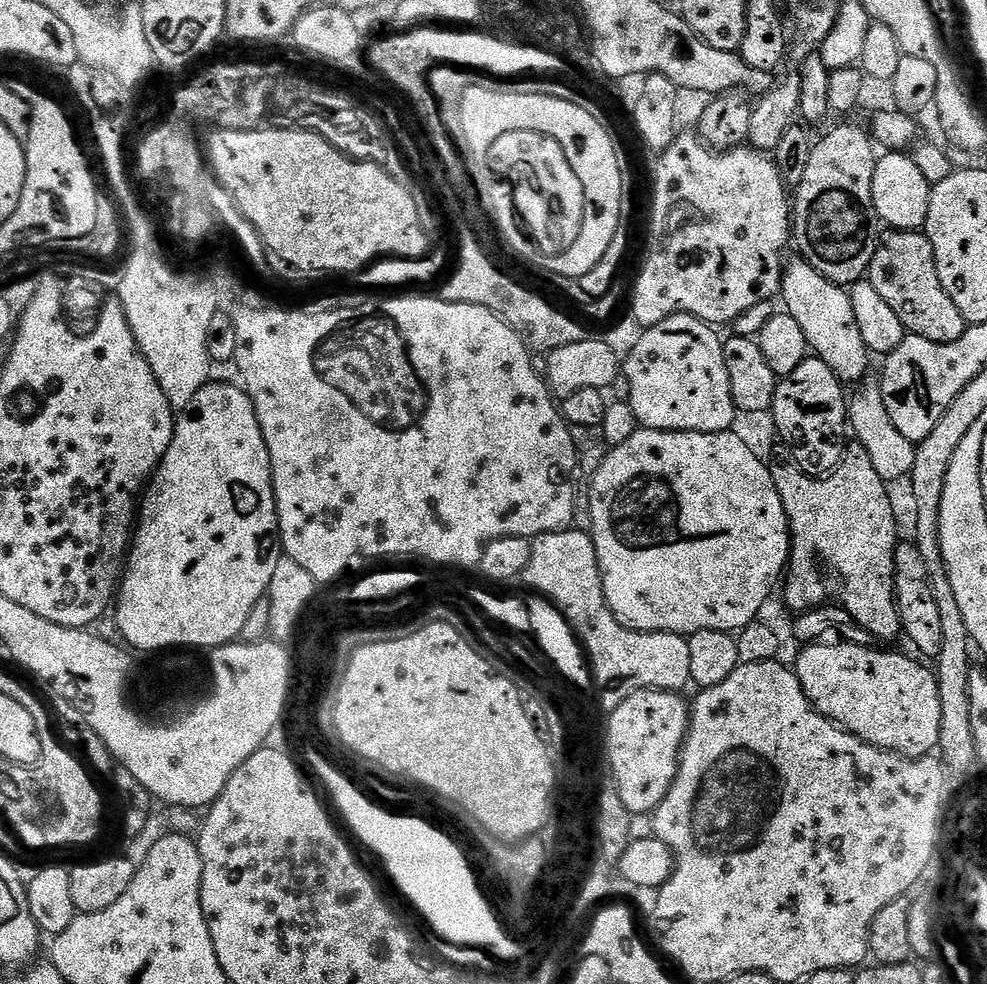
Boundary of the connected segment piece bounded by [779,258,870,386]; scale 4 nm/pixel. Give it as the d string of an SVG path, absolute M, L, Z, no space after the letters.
M802 258L795 259L789 259L784 265L779 295L779 299L784 300L783 311L792 316L802 329L802 334L806 334L806 342L815 359L826 362L826 366L834 370L841 382L851 386L855 380L863 381L868 376L866 374L870 353L866 342L862 342L862 333L858 331L854 306L850 302L848 292L830 278L818 274L818 270L810 266L810 262Z

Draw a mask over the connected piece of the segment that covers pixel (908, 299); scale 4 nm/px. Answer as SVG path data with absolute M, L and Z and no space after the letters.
M888 230L879 237L876 253L870 262L866 279L882 294L886 302L890 302L890 310L898 314L905 333L922 338L930 338L930 342L954 342L962 338L965 330L964 319L950 299L950 294L942 290L942 282L938 282L938 266L934 262L934 250L930 246L927 235L923 231L898 232Z

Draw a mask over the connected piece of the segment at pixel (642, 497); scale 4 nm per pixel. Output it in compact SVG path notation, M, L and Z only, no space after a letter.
M641 428L634 434L634 438L629 438L627 442L622 442L622 446L609 451L602 466L598 466L598 470L591 473L590 480L592 480L592 492L587 493L592 511L590 535L598 558L602 590L606 594L606 602L614 618L618 618L622 626L635 632L673 632L685 638L698 630L722 630L736 634L757 619L767 596L777 591L792 555L792 534L788 531L786 510L774 486L771 467L755 457L753 451L731 430L663 432L653 428Z

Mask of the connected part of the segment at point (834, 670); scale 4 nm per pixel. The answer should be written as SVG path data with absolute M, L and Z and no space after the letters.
M830 643L805 644L797 656L794 671L809 702L829 720L853 732L868 744L913 758L935 753L939 749L939 727L942 721L939 682L935 671L931 667L928 669L927 663L919 659L911 660L900 652L879 652L879 647L863 648L854 643Z

